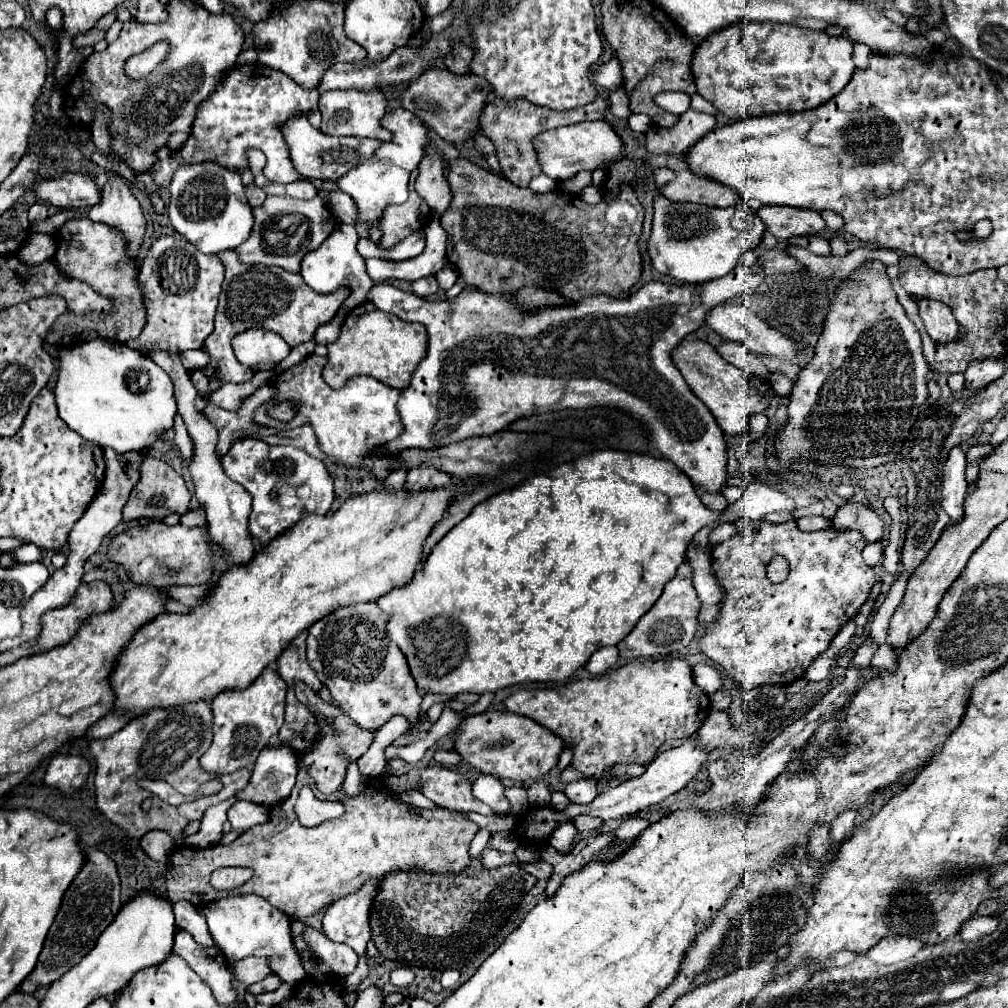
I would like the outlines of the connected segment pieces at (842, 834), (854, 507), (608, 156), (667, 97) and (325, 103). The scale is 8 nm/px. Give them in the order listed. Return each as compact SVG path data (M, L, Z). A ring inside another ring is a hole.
M849 808L849 810L843 810L835 824L831 824L831 836L833 836L833 844L835 842L841 842L843 838L847 838L847 834L851 832L853 824L855 824L855 816L857 816L857 810L855 808Z
M847 502L837 510L831 526L837 530L859 530L867 542L883 538L883 518L865 504Z
M595 120L541 132L533 138L533 148L537 152L541 172L553 178L555 182L563 182L581 170L595 170L609 166L621 152L623 142L605 120Z
M663 92L659 96L655 96L655 104L661 106L663 110L681 116L683 112L689 110L689 94L685 92Z
M329 90L323 92L319 98L319 110L321 110L321 132L329 136L361 136L361 138L377 138L377 140L389 140L391 132L381 128L379 120L387 112L385 98L381 90Z

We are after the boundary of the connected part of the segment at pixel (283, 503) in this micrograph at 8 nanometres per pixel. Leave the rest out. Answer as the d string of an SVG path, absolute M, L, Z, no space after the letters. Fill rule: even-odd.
M235 440L225 456L221 456L225 474L241 484L253 498L253 512L249 516L249 530L265 548L273 536L293 528L307 514L327 514L333 504L333 480L321 460L305 456L305 452L291 446L263 448L261 440ZM293 498L293 504L289 502Z

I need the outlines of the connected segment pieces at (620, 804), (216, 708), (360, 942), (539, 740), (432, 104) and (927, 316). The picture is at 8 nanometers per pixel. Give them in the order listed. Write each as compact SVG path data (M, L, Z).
M687 740L683 742L681 746L677 748L671 748L667 752L661 752L649 766L647 766L647 772L639 778L631 778L631 780L625 780L621 784L617 784L615 788L607 788L603 790L595 800L593 804L589 806L577 806L577 804L569 804L565 810L563 810L563 816L567 816L567 822L573 822L579 814L587 814L587 816L599 816L601 820L619 820L623 816L631 816L631 814L637 814L639 810L651 806L651 804L657 804L661 800L665 800L667 796L675 794L677 790L685 788L689 780L695 778L695 774L699 772L699 768L707 762L707 750L701 750L697 748L697 742L695 740Z
M267 666L261 676L247 686L245 690L225 690L219 696L211 700L211 708L215 714L215 726L213 726L213 744L205 752L205 758L201 758L201 766L207 772L227 774L235 772L239 768L253 768L261 748L265 748L275 736L283 724L285 714L285 694L287 684L285 680Z
M379 878L367 880L357 892L349 894L349 896L345 896L345 898L339 898L337 902L333 902L333 904L329 906L329 910L325 912L325 918L323 918L323 932L325 932L325 936L327 936L329 940L333 940L333 942L343 942L343 944L351 946L351 948L359 954L359 958L361 958L357 970L355 970L351 976L347 976L347 988L345 988L345 992L347 992L349 996L351 996L351 992L355 992L355 990L359 988L361 980L367 978L367 972L369 972L369 966L367 966L367 962L365 962L365 946L367 946L367 942L369 942L369 938L371 938L369 910L371 910L373 898L377 896L379 884L381 884Z
M487 710L481 714L465 716L457 728L453 750L477 772L491 774L507 780L537 780L557 766L559 754L563 750L561 740L557 740L547 728L541 728L535 720L527 716Z
M431 66L403 90L399 100L403 108L417 114L443 140L451 144L461 144L473 138L473 134L479 130L477 116L481 116L481 108L485 106L487 94L489 94L489 84L485 84L481 76L475 76L475 74L455 76L447 68Z
M919 300L919 310L927 332L935 342L943 344L957 338L959 322L947 304L937 300Z

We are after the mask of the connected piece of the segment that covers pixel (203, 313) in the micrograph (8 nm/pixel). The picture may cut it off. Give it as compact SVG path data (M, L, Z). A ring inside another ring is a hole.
M161 236L153 242L153 246L145 252L141 258L139 266L139 290L143 294L143 304L147 310L147 324L143 332L127 342L133 350L139 350L147 354L155 346L161 350L171 350L171 352L185 352L185 350L197 350L203 348L205 338L213 332L213 318L215 318L215 308L217 308L217 298L221 292L225 276L225 266L221 264L217 254L201 254L197 252L183 236ZM185 250L185 270L189 258L199 260L199 278L191 282L191 286L183 286L183 280L177 282L173 278L175 274L175 262L177 262L177 252L181 254Z

